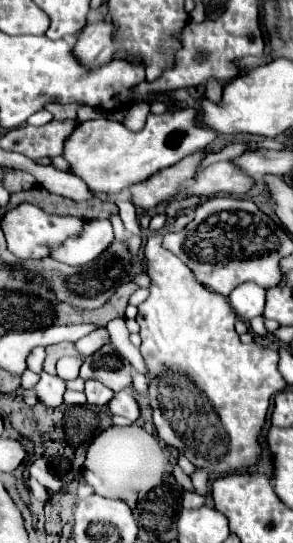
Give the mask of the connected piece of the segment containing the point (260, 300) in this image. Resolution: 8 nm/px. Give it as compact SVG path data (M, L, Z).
M241 283L231 295L229 303L235 313L247 321L253 317L261 317L265 309L265 289L255 283Z

